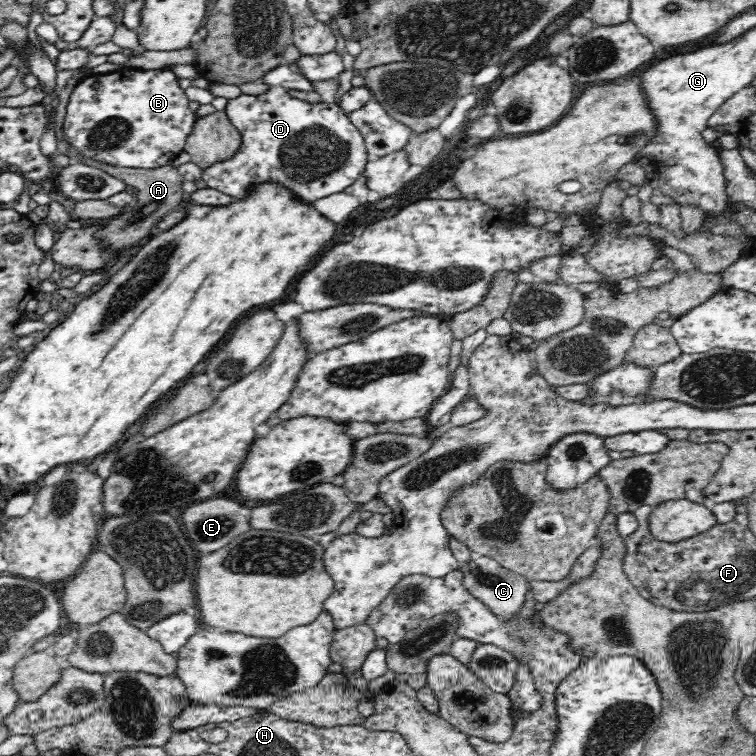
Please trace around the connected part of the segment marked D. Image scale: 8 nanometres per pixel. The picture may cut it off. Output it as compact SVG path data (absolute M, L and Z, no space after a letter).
M269 87L258 96L241 94L228 100L224 112L232 126L240 131L242 142L228 160L214 162L202 170L202 179L208 188L219 190L235 200L249 196L260 182L278 182L286 190L292 190L302 202L314 202L347 189L365 171L368 150L364 136L336 103L308 102L292 97L284 87Z

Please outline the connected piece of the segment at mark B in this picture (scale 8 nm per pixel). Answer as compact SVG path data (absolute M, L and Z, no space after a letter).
M121 68L105 74L88 74L73 88L66 106L63 138L84 158L104 162L121 169L155 169L170 165L192 132L196 116L189 106L190 100L178 85L179 78L170 68Z

